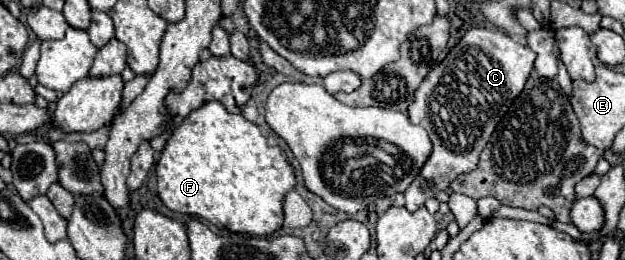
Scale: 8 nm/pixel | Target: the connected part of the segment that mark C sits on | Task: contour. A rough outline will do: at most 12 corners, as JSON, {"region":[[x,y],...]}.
{"region":[[474,27],[408,107],[432,141],[404,207],[470,173],[536,53]]}

